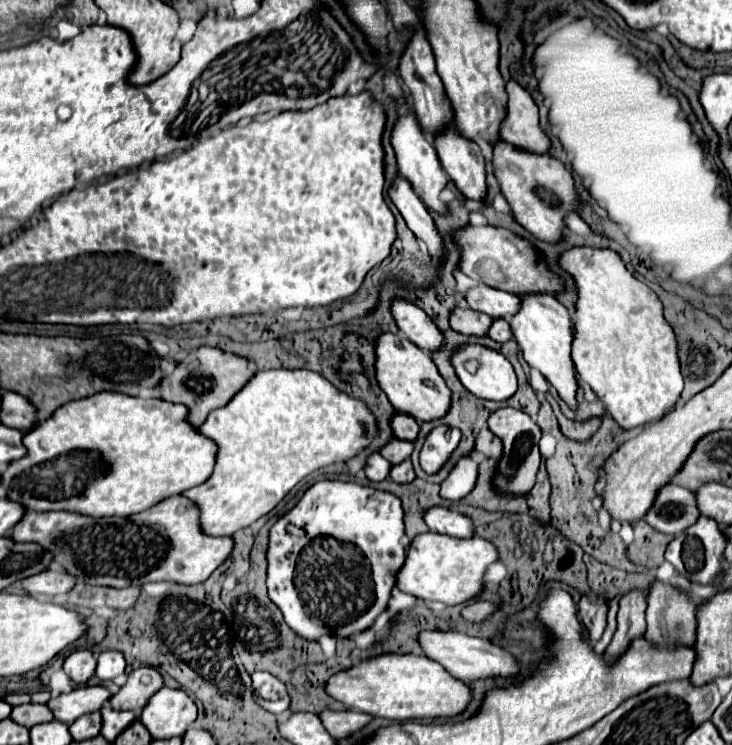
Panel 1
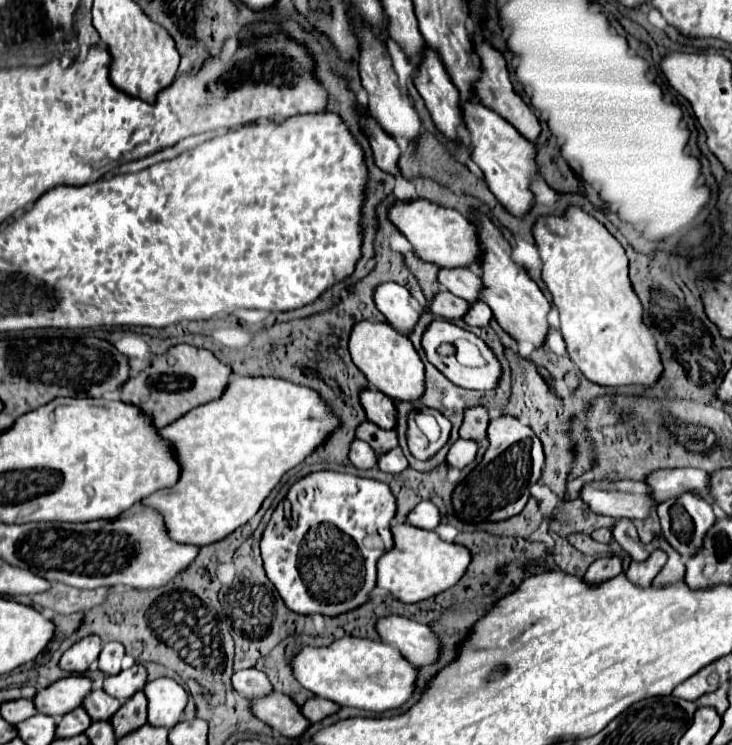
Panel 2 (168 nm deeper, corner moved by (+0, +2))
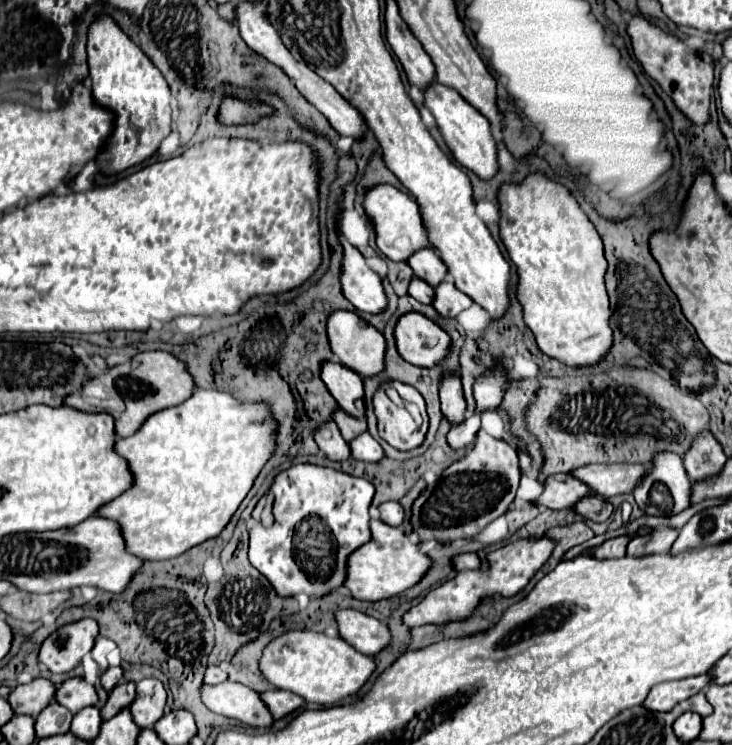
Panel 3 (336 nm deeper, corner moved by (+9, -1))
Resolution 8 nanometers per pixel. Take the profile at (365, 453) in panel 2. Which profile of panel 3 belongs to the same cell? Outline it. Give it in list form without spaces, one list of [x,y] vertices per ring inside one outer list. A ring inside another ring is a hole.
[[[334,421],[322,423],[314,431],[314,441],[320,447],[320,451],[326,453],[326,457],[332,459],[332,461],[344,461],[344,459],[350,457],[350,447],[342,439],[342,435],[340,435],[340,431],[338,431]]]

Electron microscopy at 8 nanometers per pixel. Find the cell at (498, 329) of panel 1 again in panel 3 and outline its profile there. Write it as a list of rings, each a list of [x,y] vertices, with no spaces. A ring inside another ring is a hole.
[[[446,277],[436,289],[434,289],[434,301],[432,307],[442,317],[456,317],[460,311],[468,309],[472,305],[472,299],[466,297],[462,291],[454,287],[454,281]]]

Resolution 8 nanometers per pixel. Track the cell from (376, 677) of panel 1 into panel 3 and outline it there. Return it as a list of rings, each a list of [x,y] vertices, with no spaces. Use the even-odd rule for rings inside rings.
[[[288,631],[274,637],[262,651],[258,661],[260,673],[278,689],[292,691],[310,703],[322,707],[338,705],[344,697],[354,695],[374,671],[374,661],[368,655],[354,651],[340,637],[328,637],[316,631]]]

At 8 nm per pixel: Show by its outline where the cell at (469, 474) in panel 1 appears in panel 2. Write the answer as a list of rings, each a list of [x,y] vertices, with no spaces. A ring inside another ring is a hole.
[[[459,438],[447,454],[447,466],[455,468],[455,470],[463,470],[467,464],[471,464],[475,460],[477,450],[479,450],[479,444],[475,444],[473,440]]]

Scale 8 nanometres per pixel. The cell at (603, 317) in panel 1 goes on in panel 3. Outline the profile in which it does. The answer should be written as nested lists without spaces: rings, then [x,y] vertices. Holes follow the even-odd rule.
[[[532,171],[520,183],[502,183],[498,189],[498,213],[500,213],[500,239],[506,247],[508,259],[516,265],[518,285],[516,299],[522,305],[524,321],[534,333],[538,347],[568,365],[598,363],[608,351],[610,339],[610,309],[606,299],[606,287],[602,275],[606,273],[606,259],[602,255],[602,239],[594,225],[580,209],[572,193],[558,181],[548,179],[544,173]]]

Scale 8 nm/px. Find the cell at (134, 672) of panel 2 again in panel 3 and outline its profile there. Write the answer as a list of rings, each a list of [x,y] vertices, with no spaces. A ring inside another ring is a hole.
[[[108,667],[108,669],[102,673],[102,677],[100,677],[102,687],[104,687],[106,691],[112,691],[114,685],[116,685],[120,679],[122,679],[122,669],[120,669],[120,667]]]

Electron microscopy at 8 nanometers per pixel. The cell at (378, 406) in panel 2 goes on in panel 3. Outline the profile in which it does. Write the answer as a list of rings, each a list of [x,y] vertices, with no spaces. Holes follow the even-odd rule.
[[[324,361],[320,365],[320,377],[326,383],[328,391],[336,399],[336,403],[350,413],[352,417],[362,419],[364,417],[364,389],[362,389],[362,377],[334,361]]]

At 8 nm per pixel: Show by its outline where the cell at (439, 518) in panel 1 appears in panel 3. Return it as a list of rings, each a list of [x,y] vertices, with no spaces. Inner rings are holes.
[[[386,501],[386,503],[380,503],[378,505],[378,511],[380,511],[380,519],[386,523],[386,525],[400,525],[402,519],[404,519],[404,511],[400,507],[398,501]]]

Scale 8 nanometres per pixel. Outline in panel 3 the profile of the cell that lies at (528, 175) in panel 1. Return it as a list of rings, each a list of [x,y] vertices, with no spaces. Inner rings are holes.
[[[438,81],[430,83],[426,89],[422,89],[422,93],[424,93],[424,107],[436,119],[440,135],[442,135],[444,143],[448,145],[450,153],[454,155],[454,159],[462,167],[466,167],[472,173],[476,173],[480,179],[494,177],[496,171],[498,171],[496,139],[492,137],[488,119],[484,115],[478,115],[478,111],[474,111],[474,107],[470,107],[470,103],[466,103],[454,89],[444,87]]]

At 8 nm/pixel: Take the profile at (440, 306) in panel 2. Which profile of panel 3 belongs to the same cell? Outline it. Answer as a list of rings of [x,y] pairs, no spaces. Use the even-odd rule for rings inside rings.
[[[412,277],[410,279],[410,285],[408,285],[408,295],[412,295],[420,303],[430,305],[432,299],[434,299],[434,289],[426,281],[422,281],[418,277]]]

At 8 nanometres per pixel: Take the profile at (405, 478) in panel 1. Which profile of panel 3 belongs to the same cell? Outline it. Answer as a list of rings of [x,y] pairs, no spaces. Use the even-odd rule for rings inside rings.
[[[368,431],[360,433],[358,437],[354,437],[350,443],[350,453],[354,459],[360,459],[360,461],[370,461],[370,463],[376,463],[378,459],[382,459],[384,451],[382,447],[378,445],[376,439],[372,439],[372,435]]]

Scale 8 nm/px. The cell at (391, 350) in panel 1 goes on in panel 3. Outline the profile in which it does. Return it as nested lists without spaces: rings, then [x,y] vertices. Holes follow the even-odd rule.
[[[332,311],[326,319],[326,333],[328,333],[330,347],[332,347],[334,355],[338,357],[338,361],[342,365],[354,369],[362,377],[378,375],[382,371],[384,355],[386,355],[384,335],[378,329],[374,329],[370,323],[360,319],[356,313],[352,313],[352,311]]]

